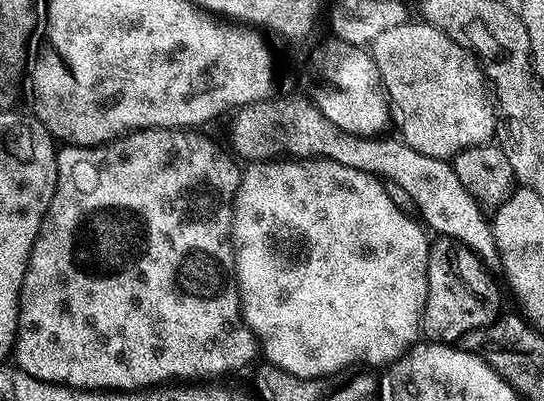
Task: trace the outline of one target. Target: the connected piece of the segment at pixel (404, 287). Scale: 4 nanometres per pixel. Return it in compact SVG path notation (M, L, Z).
M272 159L270 161L257 161L248 164L242 170L239 178L239 190L235 196L235 203L231 206L231 210L233 211L230 232L231 249L235 252L235 281L239 284L239 308L243 315L243 321L251 329L253 336L255 336L262 356L264 353L267 356L264 358L270 364L289 371L289 375L297 375L298 377L330 377L333 373L347 371L355 367L351 365L380 365L380 367L386 367L391 362L398 361L412 345L420 340L421 330L423 328L423 312L425 311L425 303L427 302L427 251L429 248L429 233L412 214L401 212L397 207L397 203L393 203L393 199L389 199L386 184L380 178L374 177L372 173L356 171L353 167L344 167L342 163L333 163L326 159Z

